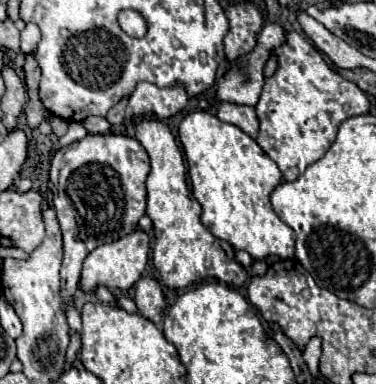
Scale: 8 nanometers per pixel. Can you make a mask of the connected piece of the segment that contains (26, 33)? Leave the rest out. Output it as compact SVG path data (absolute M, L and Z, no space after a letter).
M28 22L20 34L20 54L30 54L36 50L40 42L40 28L32 22Z

